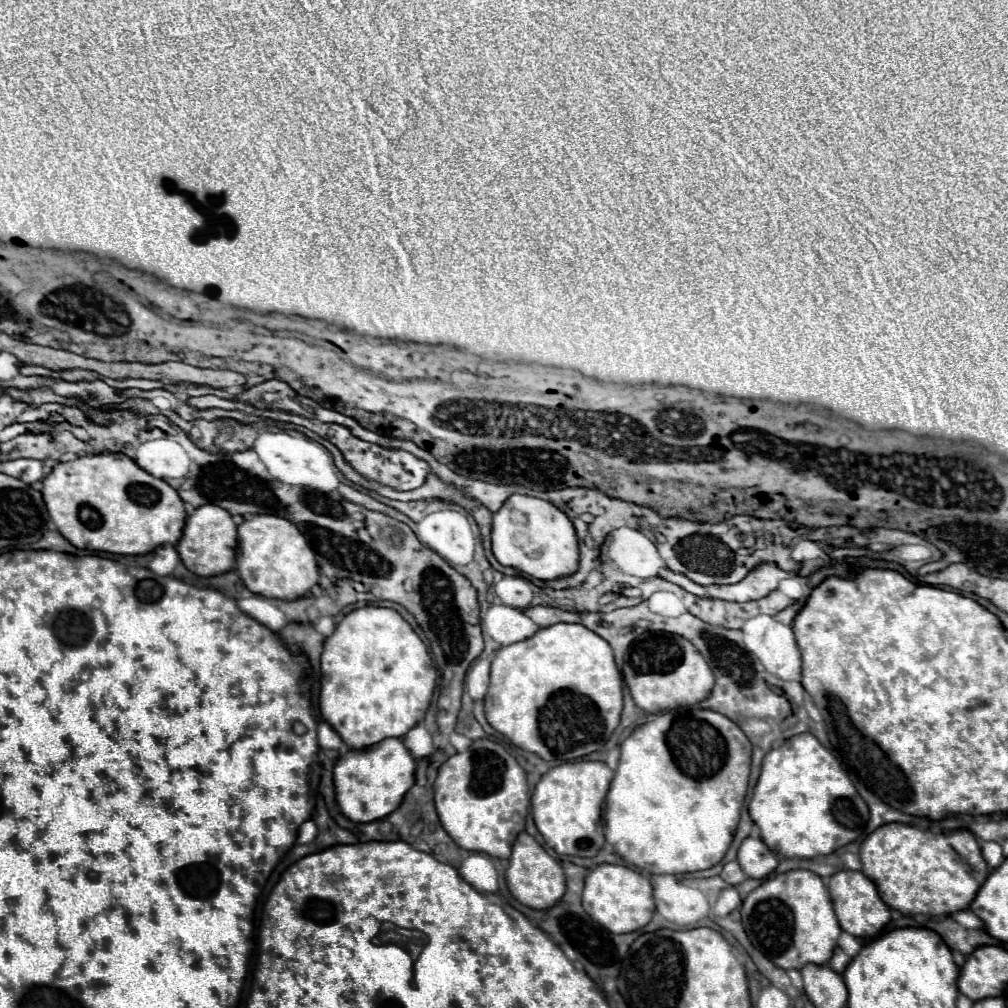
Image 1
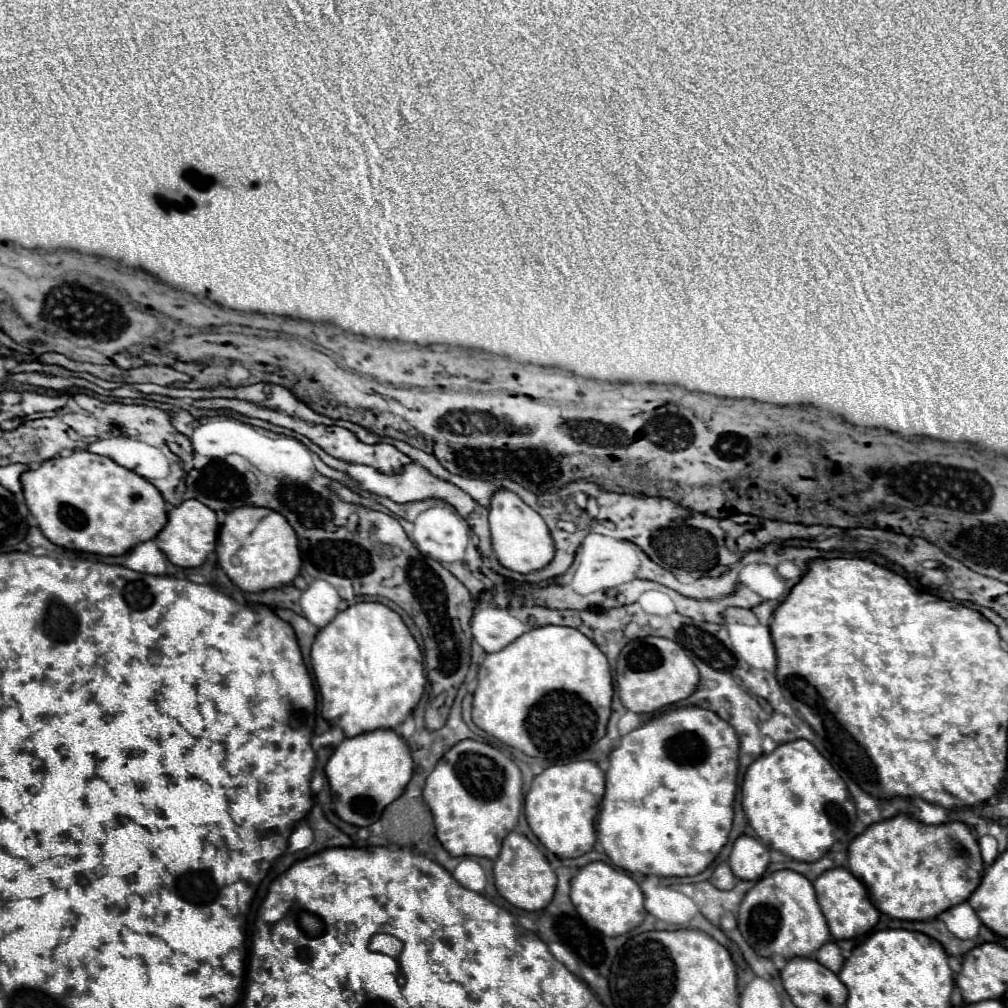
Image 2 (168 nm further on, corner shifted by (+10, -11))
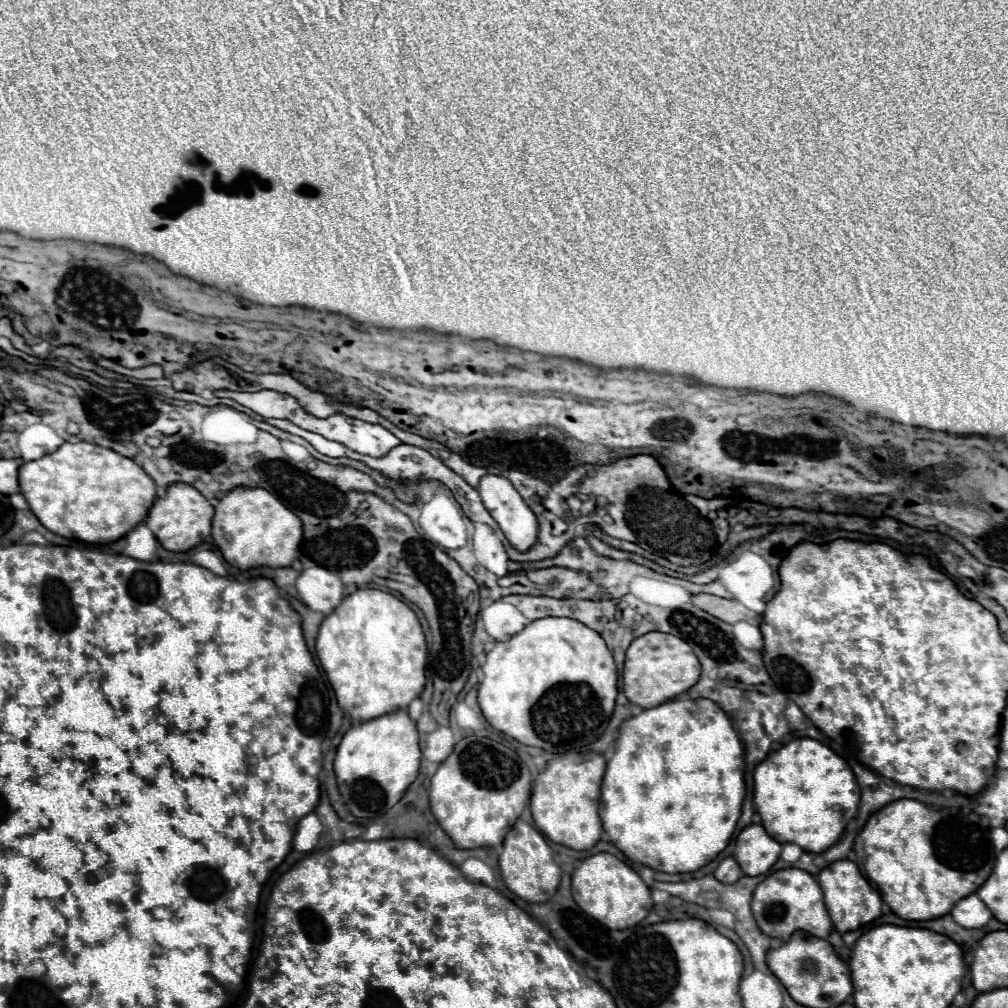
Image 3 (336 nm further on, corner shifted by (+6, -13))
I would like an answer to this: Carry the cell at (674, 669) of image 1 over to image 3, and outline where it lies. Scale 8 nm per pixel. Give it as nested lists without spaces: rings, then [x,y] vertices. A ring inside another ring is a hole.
[[[652,631],[636,637],[626,651],[626,663],[622,671],[624,695],[628,697],[628,701],[640,705],[642,709],[652,709],[656,705],[676,699],[680,693],[688,691],[698,681],[698,677],[698,657],[692,653],[692,647],[676,635]]]

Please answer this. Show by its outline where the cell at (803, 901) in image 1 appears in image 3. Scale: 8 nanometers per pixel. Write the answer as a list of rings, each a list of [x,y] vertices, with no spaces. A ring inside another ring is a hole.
[[[796,867],[774,871],[756,887],[752,899],[752,913],[756,917],[758,927],[766,935],[778,937],[782,941],[786,941],[798,929],[804,929],[814,937],[822,937],[822,939],[826,939],[832,931],[832,919],[826,911],[820,885],[808,871]]]

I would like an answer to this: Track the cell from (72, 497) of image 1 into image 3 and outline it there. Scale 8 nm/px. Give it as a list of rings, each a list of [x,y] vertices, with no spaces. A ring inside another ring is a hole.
[[[64,441],[56,451],[36,461],[22,463],[18,481],[20,493],[26,497],[30,511],[40,519],[46,529],[66,539],[74,537],[92,545],[102,545],[124,537],[130,529],[146,519],[146,513],[156,499],[156,483],[134,459],[120,455],[114,449],[86,441]]]

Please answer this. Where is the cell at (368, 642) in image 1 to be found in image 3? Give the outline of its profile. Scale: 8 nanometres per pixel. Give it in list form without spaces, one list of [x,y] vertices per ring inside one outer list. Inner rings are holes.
[[[356,589],[322,621],[316,653],[338,703],[352,721],[370,721],[392,709],[406,709],[426,683],[426,639],[416,613],[396,595]]]

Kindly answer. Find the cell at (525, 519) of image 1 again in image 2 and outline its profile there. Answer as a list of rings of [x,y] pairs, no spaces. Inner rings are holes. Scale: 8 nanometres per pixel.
[[[510,491],[494,493],[488,519],[490,519],[490,533],[492,533],[492,551],[502,567],[526,575],[552,563],[552,555],[556,553],[556,547],[552,543],[548,525],[516,493]]]

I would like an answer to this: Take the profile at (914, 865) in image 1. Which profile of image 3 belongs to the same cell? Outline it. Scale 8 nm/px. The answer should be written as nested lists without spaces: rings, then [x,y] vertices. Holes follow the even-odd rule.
[[[898,799],[876,811],[858,833],[854,841],[856,863],[868,881],[876,885],[884,903],[888,903],[898,917],[908,921],[936,919],[950,913],[956,901],[976,893],[994,869],[996,851],[990,843],[990,829],[984,827],[982,821],[986,819],[970,809],[964,809],[962,813],[940,807],[938,811],[936,807],[924,805],[916,799]]]

